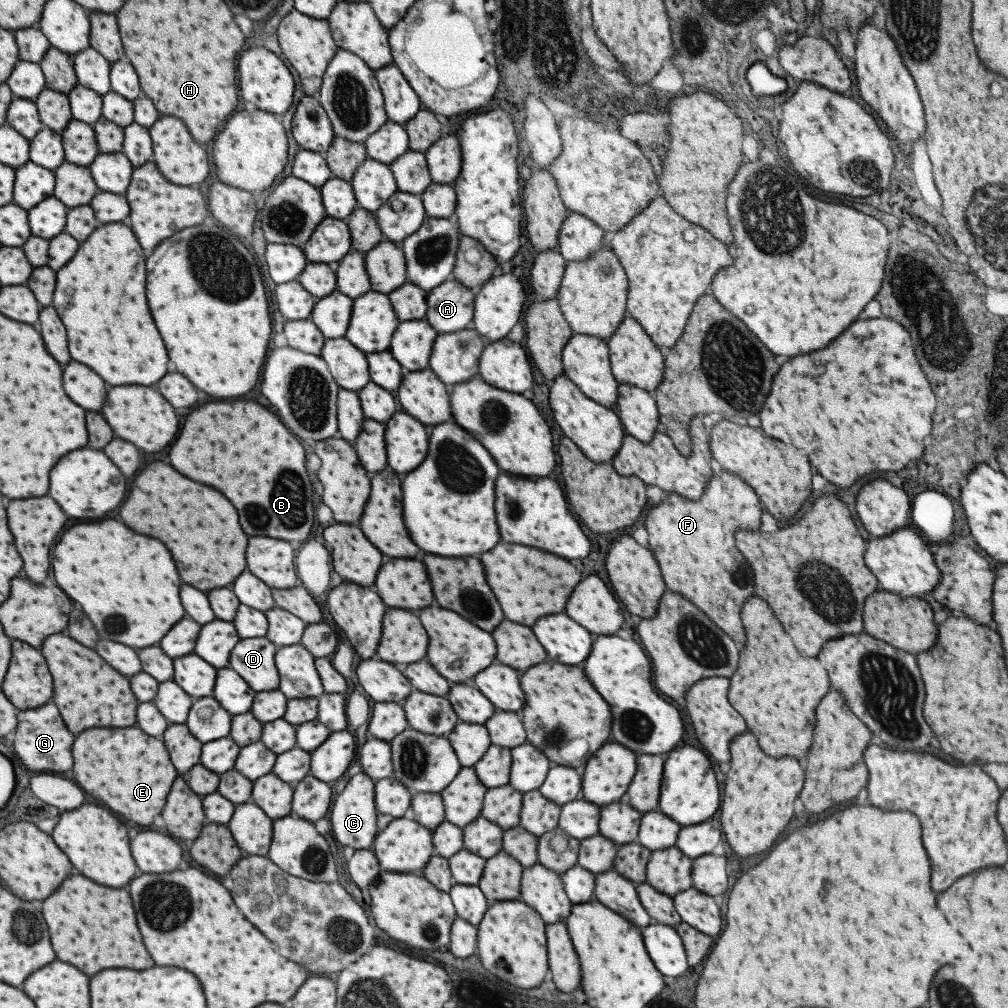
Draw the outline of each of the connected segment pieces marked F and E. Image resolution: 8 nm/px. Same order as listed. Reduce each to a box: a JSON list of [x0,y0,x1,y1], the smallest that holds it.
[[643,471,763,642],[73,728,175,824]]

